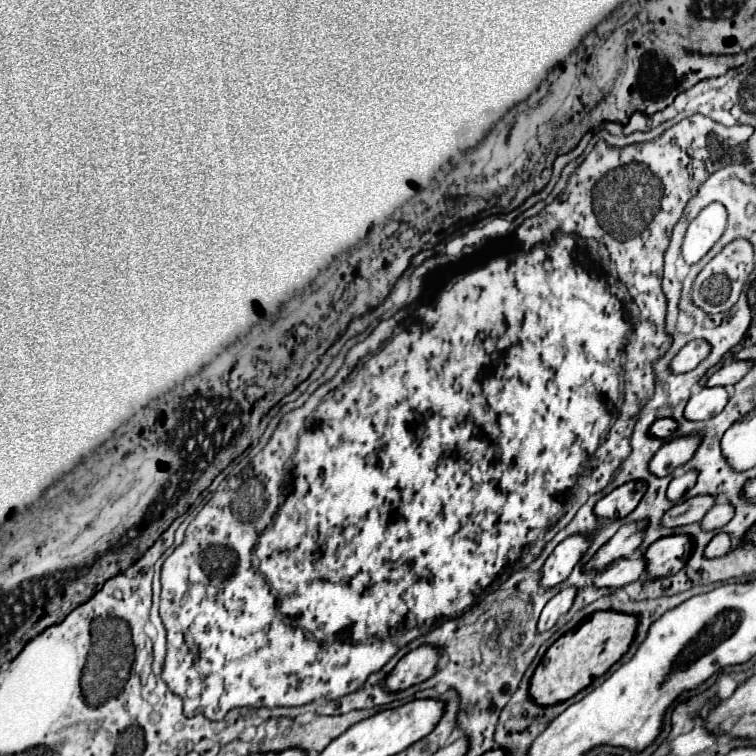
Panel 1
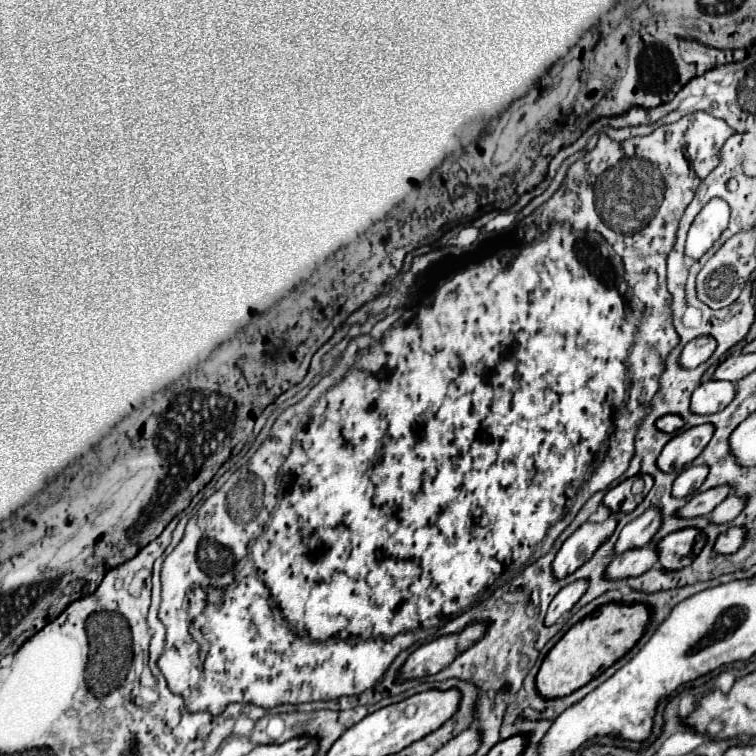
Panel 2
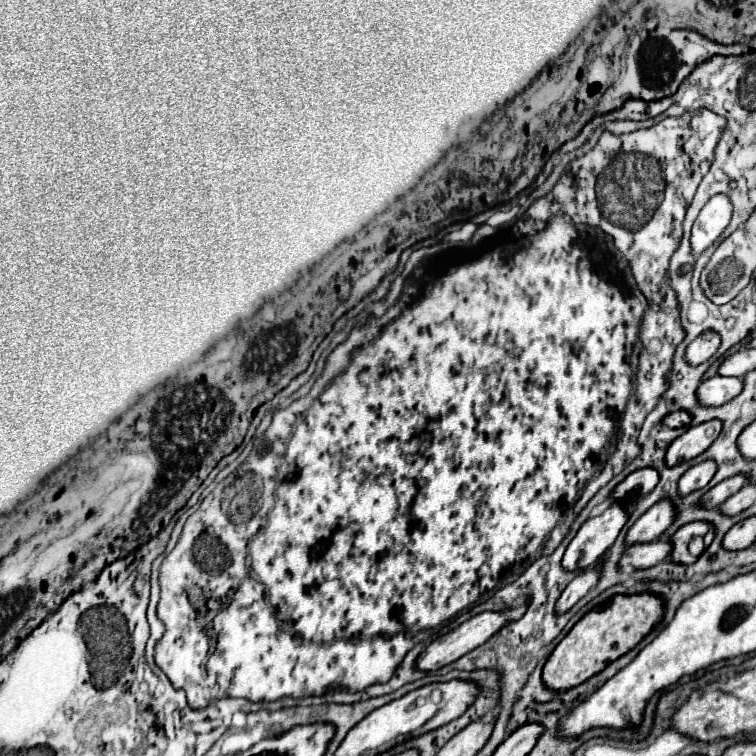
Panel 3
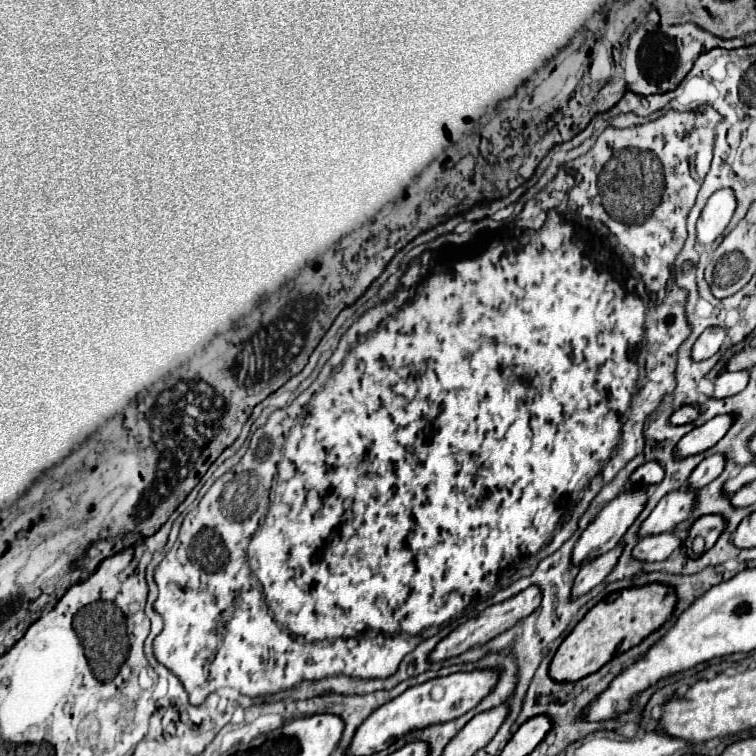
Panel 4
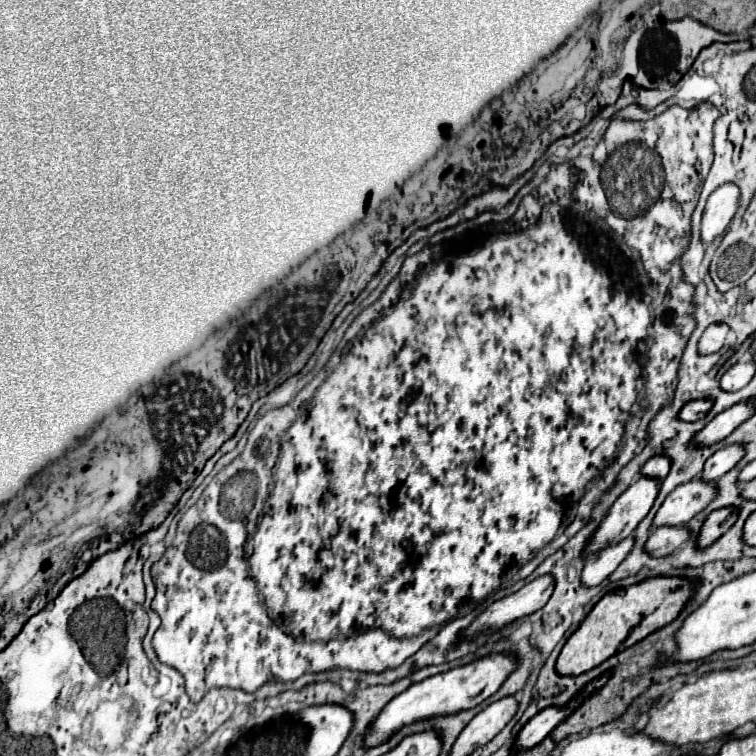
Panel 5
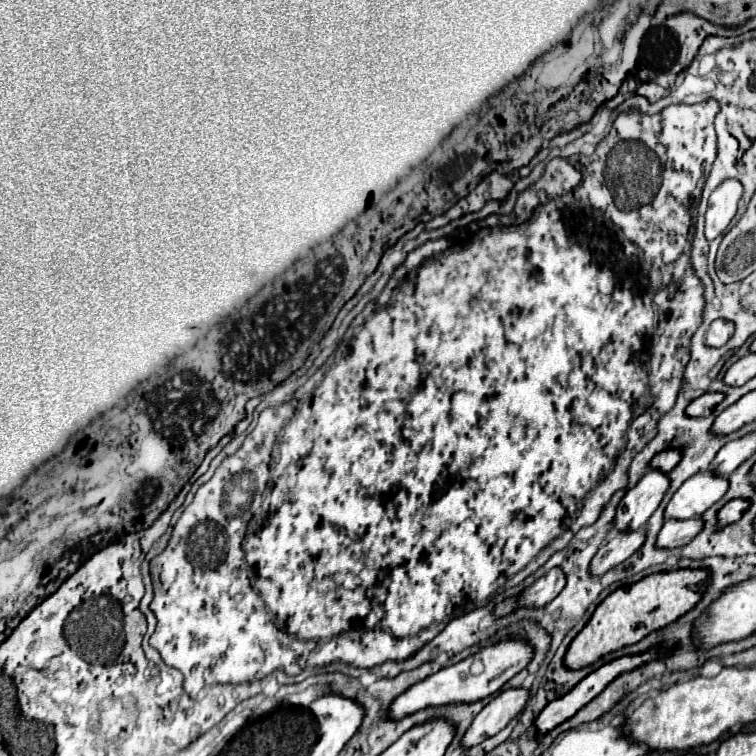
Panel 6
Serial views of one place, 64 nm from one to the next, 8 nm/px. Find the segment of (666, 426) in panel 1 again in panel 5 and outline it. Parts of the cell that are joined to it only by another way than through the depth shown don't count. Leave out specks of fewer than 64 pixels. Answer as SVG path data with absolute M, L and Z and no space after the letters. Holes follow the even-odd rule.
M704 398L704 400L692 400L688 402L682 410L680 410L680 418L682 420L688 420L688 422L694 422L694 420L700 420L708 414L708 410L714 406L714 402L710 398Z

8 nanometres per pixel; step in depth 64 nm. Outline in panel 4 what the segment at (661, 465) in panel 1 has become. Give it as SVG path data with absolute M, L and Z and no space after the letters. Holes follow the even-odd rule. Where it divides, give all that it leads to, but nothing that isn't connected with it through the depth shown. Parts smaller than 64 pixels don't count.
M720 414L720 416L714 416L712 420L708 420L706 424L694 428L678 442L676 458L686 458L686 456L700 454L700 452L712 448L730 430L734 420L736 420L736 414Z

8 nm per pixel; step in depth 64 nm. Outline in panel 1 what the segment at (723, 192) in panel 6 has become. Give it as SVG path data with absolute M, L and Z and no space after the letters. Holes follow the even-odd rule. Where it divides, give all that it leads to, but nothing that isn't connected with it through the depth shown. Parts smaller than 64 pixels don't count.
M720 202L708 204L688 226L684 244L682 244L682 256L686 264L696 264L724 234L728 222L726 206Z

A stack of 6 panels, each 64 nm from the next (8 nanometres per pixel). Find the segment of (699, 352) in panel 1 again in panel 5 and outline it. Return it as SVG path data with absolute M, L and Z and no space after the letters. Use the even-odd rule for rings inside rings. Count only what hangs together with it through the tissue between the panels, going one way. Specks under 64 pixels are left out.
M710 324L698 342L698 352L700 354L718 352L724 346L724 338L728 330L730 330L728 324Z

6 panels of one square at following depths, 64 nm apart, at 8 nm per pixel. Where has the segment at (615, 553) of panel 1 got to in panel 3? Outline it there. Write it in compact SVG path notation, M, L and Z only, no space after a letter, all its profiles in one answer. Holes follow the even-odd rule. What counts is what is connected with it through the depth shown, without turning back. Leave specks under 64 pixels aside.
M664 498L656 502L626 534L626 544L638 544L638 542L652 542L660 534L664 534L672 522L678 516L678 504L670 498Z

